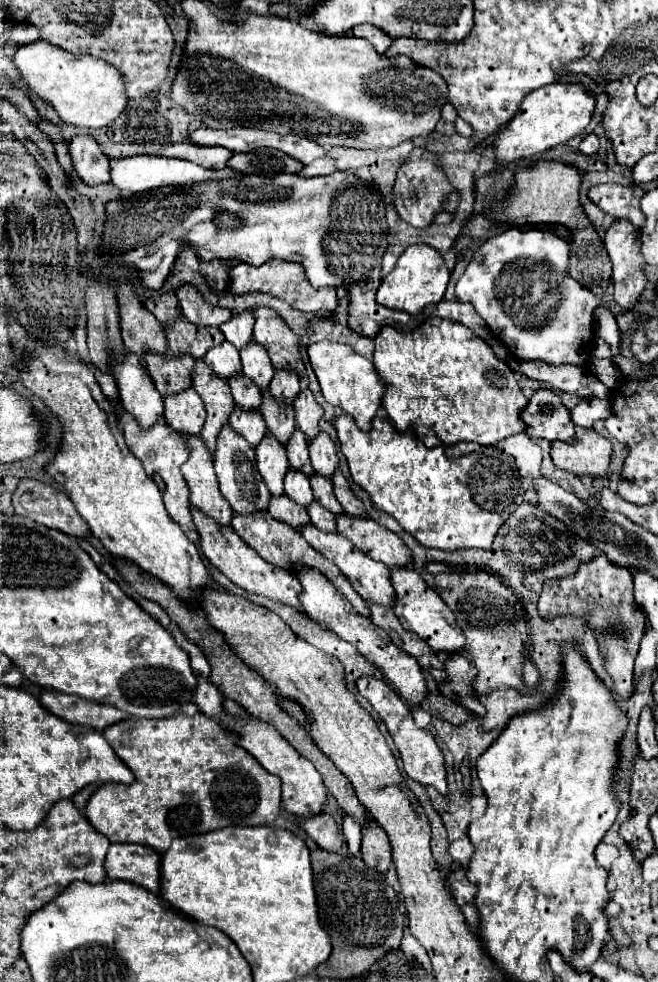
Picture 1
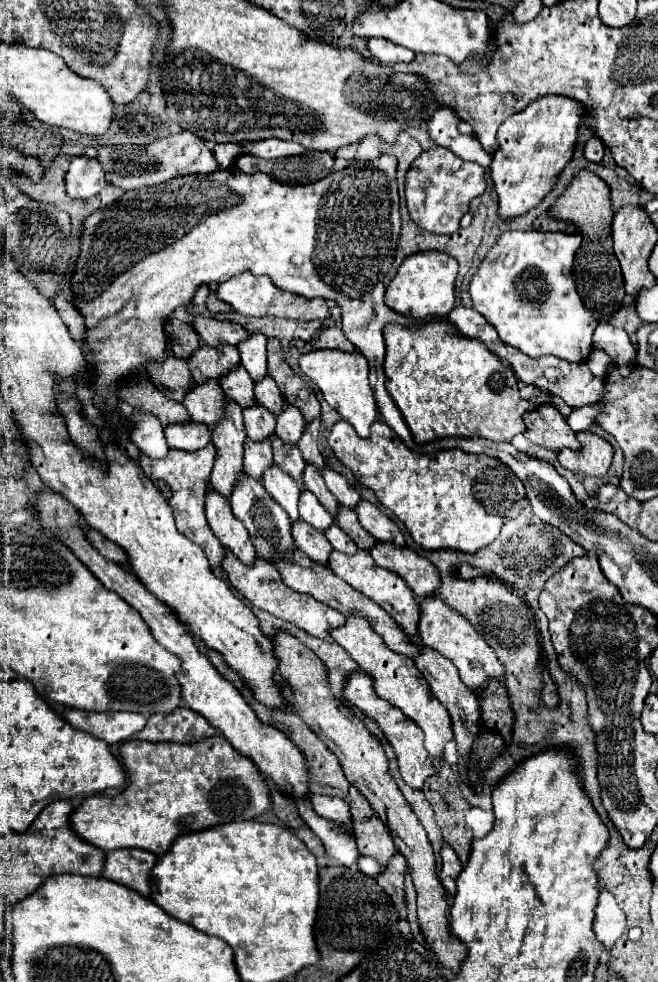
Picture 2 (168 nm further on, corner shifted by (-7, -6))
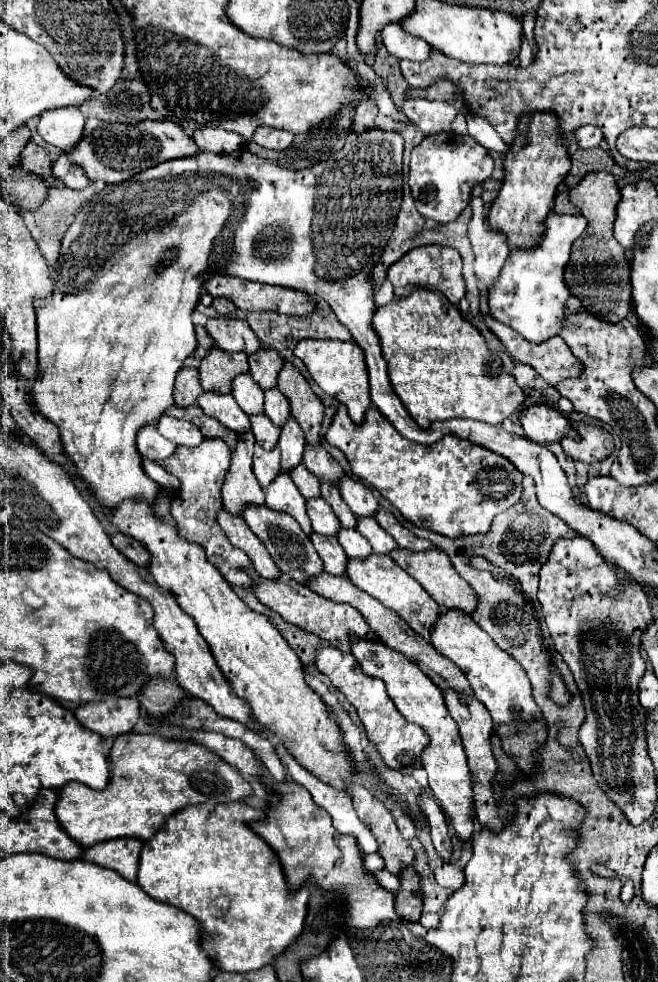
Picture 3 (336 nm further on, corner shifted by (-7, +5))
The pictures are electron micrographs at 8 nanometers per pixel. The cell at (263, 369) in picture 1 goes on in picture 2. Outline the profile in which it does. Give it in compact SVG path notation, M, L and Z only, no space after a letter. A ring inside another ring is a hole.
M272 377L264 379L264 383L256 383L256 401L274 415L280 415L284 405L286 405L282 401L282 395L280 395L280 391L278 391Z

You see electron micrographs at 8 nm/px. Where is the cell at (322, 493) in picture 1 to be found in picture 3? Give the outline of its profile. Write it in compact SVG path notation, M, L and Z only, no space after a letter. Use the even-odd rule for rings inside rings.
M356 518L356 530L370 542L370 546L372 546L372 550L374 550L376 554L388 554L390 550L398 548L398 544L394 542L394 538L388 536L388 534L376 524L374 518L372 518L372 520L360 520L360 518Z

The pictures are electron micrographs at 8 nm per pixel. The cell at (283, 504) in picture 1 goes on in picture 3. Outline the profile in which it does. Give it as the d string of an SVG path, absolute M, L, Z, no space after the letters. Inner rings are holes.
M312 532L310 540L324 562L324 570L330 574L344 574L344 566L346 566L348 556L342 550L342 546L338 544L338 540L334 536L320 536L316 532Z

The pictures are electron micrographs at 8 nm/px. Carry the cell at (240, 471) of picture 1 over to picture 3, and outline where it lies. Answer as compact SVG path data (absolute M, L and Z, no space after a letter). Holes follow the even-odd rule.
M264 504L264 508L244 508L244 516L242 518L246 520L248 528L266 546L266 550L272 556L272 560L276 562L276 566L282 572L290 574L300 584L306 584L308 578L312 578L312 576L316 576L316 574L320 574L324 570L322 560L314 552L314 546L312 546L310 538L304 536L302 528L296 524L296 520L292 520L292 516L284 516L284 512L272 512L272 508L268 508Z

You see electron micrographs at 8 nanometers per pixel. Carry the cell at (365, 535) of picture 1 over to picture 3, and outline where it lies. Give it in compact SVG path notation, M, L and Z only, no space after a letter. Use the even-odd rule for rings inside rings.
M396 548L390 552L390 558L402 568L406 570L416 582L422 584L422 588L442 606L442 608L460 608L464 612L472 612L476 608L476 596L474 590L468 586L468 582L464 582L458 572L454 570L450 558L438 550L438 548L430 548L424 552L412 552L406 548Z

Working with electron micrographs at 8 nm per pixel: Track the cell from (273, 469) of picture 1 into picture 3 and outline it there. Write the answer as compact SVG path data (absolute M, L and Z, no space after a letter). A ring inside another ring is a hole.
M280 472L276 476L276 480L272 480L272 484L264 492L266 492L266 506L268 508L288 512L306 534L312 532L310 518L306 514L306 498L300 494L300 490L296 488L296 484L292 482L290 476L284 476Z

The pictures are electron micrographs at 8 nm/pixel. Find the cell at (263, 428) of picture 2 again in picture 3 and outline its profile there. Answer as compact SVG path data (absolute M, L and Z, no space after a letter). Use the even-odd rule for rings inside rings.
M260 414L260 416L250 416L252 420L252 432L256 436L256 442L262 446L262 448L268 448L272 450L278 442L278 436L280 436L280 428L276 428L276 424L272 424L272 420L268 420L266 414Z

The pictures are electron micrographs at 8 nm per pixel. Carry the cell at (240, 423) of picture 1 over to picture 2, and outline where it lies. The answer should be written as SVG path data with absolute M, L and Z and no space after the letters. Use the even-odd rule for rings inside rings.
M248 439L246 449L244 449L244 471L246 471L246 475L260 479L264 475L264 471L270 469L272 465L274 465L274 461L272 461L270 441L252 443L252 439Z

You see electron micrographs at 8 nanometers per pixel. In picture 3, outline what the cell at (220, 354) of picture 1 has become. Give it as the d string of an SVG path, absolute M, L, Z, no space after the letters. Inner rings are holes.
M242 372L232 380L232 396L248 416L264 412L264 394L252 380L250 372Z

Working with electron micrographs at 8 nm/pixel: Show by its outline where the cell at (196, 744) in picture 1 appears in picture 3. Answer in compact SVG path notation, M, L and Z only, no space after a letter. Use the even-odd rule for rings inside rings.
M126 732L114 738L110 760L112 778L108 786L104 790L92 790L80 782L62 786L58 792L56 816L62 828L82 848L88 848L84 850L84 860L116 870L130 882L136 882L140 848L144 844L140 840L156 836L172 814L192 804L242 802L254 794L250 782L244 780L234 766L192 740L164 738L156 732Z

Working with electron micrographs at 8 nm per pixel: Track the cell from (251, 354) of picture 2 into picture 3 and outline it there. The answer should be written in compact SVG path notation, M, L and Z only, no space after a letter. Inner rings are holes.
M260 348L256 356L248 356L250 374L262 390L276 386L276 376L282 368L282 360L274 348Z

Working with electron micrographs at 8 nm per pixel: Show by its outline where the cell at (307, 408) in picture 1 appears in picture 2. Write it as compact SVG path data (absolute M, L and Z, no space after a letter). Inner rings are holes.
M320 419L312 421L312 425L306 427L306 431L304 431L304 435L302 435L300 443L298 443L298 449L300 449L306 463L312 463L318 471L322 471L324 469L324 457L320 455L320 451L316 447L318 429L320 429Z

